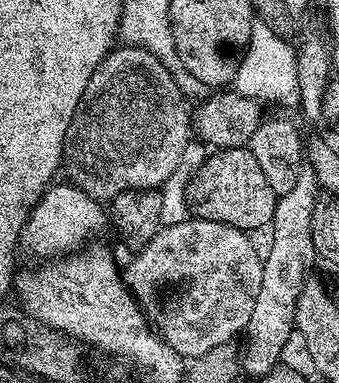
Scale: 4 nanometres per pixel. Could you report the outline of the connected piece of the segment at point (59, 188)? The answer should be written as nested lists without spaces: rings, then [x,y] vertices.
[[[53,183],[40,197],[40,202],[32,209],[28,222],[20,233],[19,248],[32,257],[59,259],[69,253],[75,253],[89,244],[91,237],[96,237],[104,229],[106,209],[86,191],[71,183]]]

